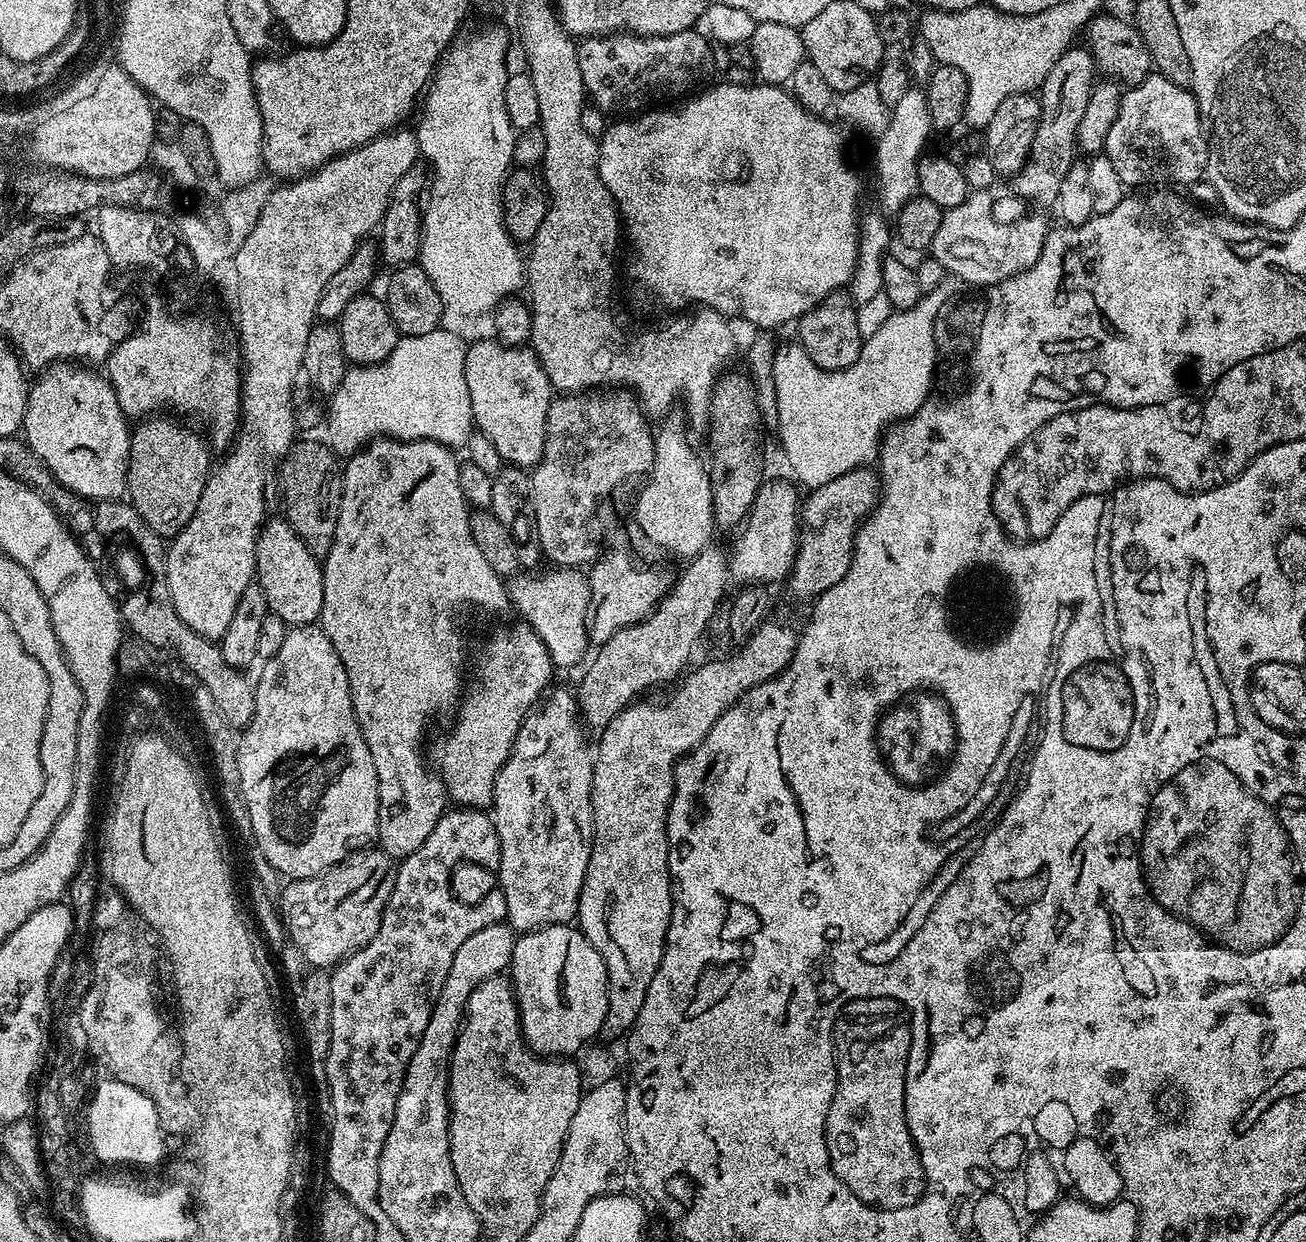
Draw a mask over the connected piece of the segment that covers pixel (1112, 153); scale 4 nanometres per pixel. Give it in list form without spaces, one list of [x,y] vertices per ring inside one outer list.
[[[1149,74],[1140,84],[1133,84],[1120,97],[1117,117],[1106,134],[1102,154],[1110,160],[1115,173],[1124,186],[1152,184],[1148,186],[1191,186],[1201,183],[1208,171],[1208,138],[1200,118],[1196,98],[1182,86],[1174,86],[1165,76]]]

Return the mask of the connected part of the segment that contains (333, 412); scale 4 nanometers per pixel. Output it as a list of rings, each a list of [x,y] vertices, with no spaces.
[[[447,326],[430,334],[401,336],[394,350],[382,364],[362,364],[349,367],[338,390],[331,393],[332,409],[326,412],[328,437],[326,443],[337,457],[347,458],[359,452],[365,444],[381,438],[393,440],[433,440],[447,448],[460,450],[467,445],[474,430],[470,389],[466,387],[466,354],[468,344]]]

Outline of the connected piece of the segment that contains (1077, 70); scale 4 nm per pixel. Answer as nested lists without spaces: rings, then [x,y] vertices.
[[[1084,46],[1068,48],[1058,58],[1058,62],[1051,67],[1043,87],[1047,90],[1052,89],[1049,92],[1044,90],[1039,93],[1040,121],[1038,130],[1034,134],[1034,146],[1028,155],[1028,161],[1022,166],[1022,170],[1018,170],[1015,176],[1011,177],[1011,195],[1019,196],[1025,202],[1032,204],[1034,202],[1048,204],[1048,206],[1055,205],[1058,190],[1062,190],[1062,181],[1066,178],[1070,166],[1077,159],[1078,126],[1097,76],[1098,69],[1092,63],[1092,56],[1087,47]]]

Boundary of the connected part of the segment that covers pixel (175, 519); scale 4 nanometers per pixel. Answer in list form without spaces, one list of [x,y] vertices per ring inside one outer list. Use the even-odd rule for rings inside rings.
[[[153,414],[147,418],[141,419],[140,424],[131,429],[130,432],[130,454],[128,455],[128,487],[126,496],[142,514],[142,522],[154,530],[154,534],[165,538],[175,538],[194,518],[194,510],[198,510],[198,498],[202,498],[202,490],[206,486],[210,475],[210,469],[213,467],[213,453],[210,451],[210,444],[203,435],[200,436],[192,428],[187,428],[179,419],[173,418],[168,414]]]

